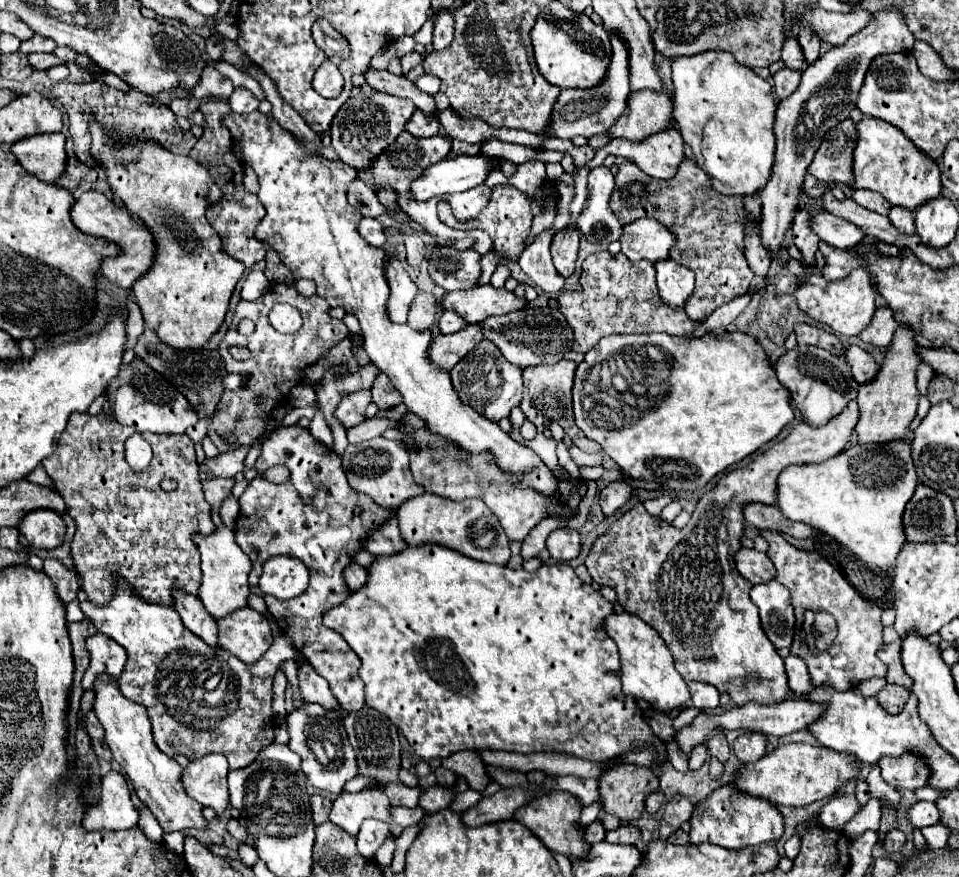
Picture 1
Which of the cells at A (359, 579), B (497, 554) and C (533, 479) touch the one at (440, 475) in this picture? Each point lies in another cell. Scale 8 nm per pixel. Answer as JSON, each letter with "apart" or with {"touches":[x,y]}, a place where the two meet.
{"A":"apart","B":{"touches":[483,503]},"C":{"touches":[517,478]}}

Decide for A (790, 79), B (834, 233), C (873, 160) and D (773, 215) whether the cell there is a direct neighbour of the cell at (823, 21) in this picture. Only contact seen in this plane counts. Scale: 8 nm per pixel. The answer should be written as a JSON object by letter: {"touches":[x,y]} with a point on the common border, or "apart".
{"A":"apart","B":"apart","C":"apart","D":{"touches":[855,32]}}

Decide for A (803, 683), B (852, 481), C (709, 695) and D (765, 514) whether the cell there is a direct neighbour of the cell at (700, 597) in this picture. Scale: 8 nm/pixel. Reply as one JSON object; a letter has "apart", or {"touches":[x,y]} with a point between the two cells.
{"A":{"touches":[785,674]},"B":{"touches":[801,465]},"C":{"touches":[707,683]},"D":{"touches":[754,501]}}

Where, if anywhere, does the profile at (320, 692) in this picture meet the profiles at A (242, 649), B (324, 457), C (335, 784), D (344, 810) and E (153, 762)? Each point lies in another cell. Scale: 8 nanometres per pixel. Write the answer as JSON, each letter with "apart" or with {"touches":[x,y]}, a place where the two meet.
{"A":"apart","B":{"touches":[326,680]},"C":{"touches":[321,706]},"D":"apart","E":"apart"}

